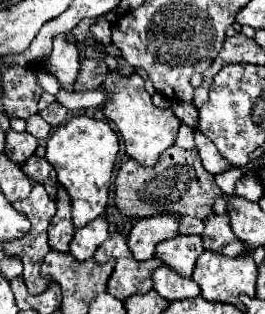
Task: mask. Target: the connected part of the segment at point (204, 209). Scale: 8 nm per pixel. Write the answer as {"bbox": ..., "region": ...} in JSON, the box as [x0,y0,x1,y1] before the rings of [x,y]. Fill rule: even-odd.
{"bbox":[115,145,223,219],"region":[[[177,145],[161,153],[153,167],[141,167],[133,159],[125,161],[115,177],[115,207],[121,215],[139,219],[151,217],[155,213],[175,213],[175,217],[193,215],[205,219],[213,213],[211,205],[217,197],[223,197],[221,189],[215,185],[215,175],[203,169],[197,149],[181,149]]]}

